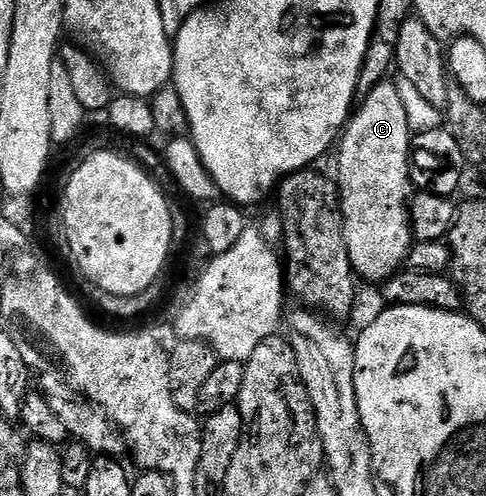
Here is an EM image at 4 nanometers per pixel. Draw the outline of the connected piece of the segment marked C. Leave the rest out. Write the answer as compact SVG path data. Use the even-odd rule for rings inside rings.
M385 81L378 84L378 86L376 86L376 88L372 90L372 92L370 92L369 95L363 96L361 103L364 103L364 104L362 104L361 107L359 104L359 106L355 108L354 114L351 116L350 122L347 124L347 126L343 128L342 138L339 140L339 143L338 143L338 151L340 147L340 175L338 174L338 186L340 188L340 208L342 209L342 221L344 222L344 236L346 237L346 249L350 253L350 261L352 262L353 272L355 272L355 274L359 276L361 280L363 280L362 278L364 278L365 281L368 283L376 283L376 285L380 285L380 284L383 284L384 280L391 279L392 276L395 275L397 271L401 270L401 268L403 268L405 264L407 264L408 254L412 252L412 249L414 246L414 234L412 231L412 212L410 210L410 200L414 194L414 184L412 181L412 161L410 158L412 154L412 136L414 132L410 129L410 125L406 121L406 105L402 105L402 97L398 93L398 89L396 88L395 82Z

